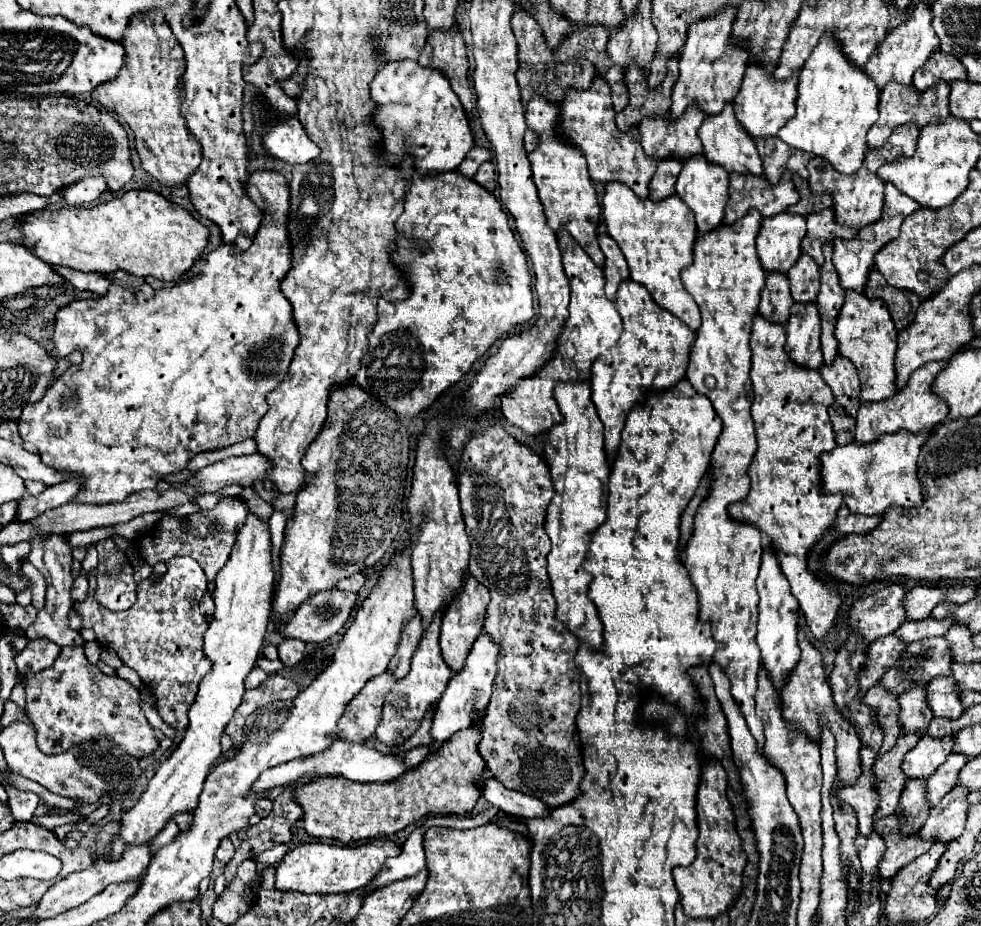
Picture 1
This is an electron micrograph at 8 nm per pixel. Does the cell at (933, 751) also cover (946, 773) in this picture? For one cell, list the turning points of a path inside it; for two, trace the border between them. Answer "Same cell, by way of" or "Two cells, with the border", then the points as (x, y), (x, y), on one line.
Two cells, with the border (925, 780), (946, 761), (951, 753)

